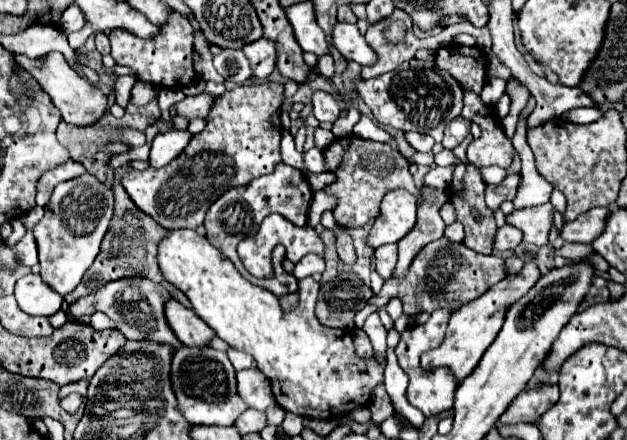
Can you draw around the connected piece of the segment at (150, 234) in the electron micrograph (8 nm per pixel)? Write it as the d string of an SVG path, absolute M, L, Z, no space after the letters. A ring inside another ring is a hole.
M129 167L115 169L115 179L113 179L115 215L111 219L111 227L109 227L109 231L107 231L107 235L103 239L101 253L97 255L95 263L87 269L87 273L83 275L79 287L65 297L65 301L69 305L75 303L75 299L79 299L79 297L95 293L105 283L117 281L117 279L123 279L123 277L147 277L147 279L151 279L155 283L163 281L163 275L161 275L161 269L159 269L159 263L157 263L157 247L159 247L159 241L165 237L165 231L151 217L141 213L141 209L137 209L135 203L127 197L125 189L121 187L121 177L127 171L129 171Z

